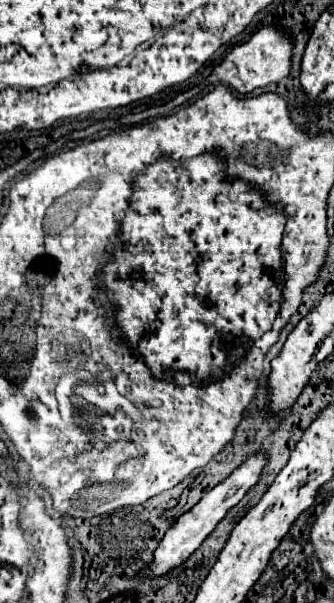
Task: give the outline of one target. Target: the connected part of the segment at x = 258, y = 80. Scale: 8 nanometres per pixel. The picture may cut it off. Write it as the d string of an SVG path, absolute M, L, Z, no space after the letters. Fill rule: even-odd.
M263 26L263 28L259 28L251 36L249 42L241 44L241 46L235 46L225 56L225 60L217 68L219 72L223 72L219 76L219 80L223 84L235 88L239 94L249 94L257 86L267 86L269 82L279 82L281 78L285 78L289 74L289 68L291 68L291 48L293 48L293 40L283 36L273 26Z

